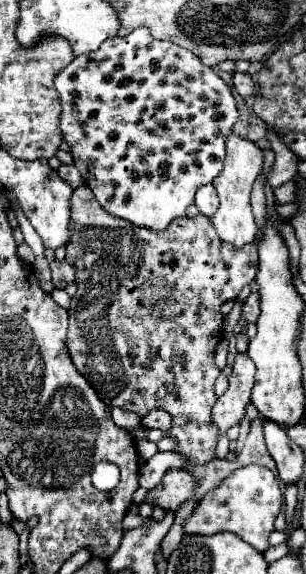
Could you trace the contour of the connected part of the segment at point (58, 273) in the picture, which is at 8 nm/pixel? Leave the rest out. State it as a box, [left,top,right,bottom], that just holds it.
[51,261,75,289]

